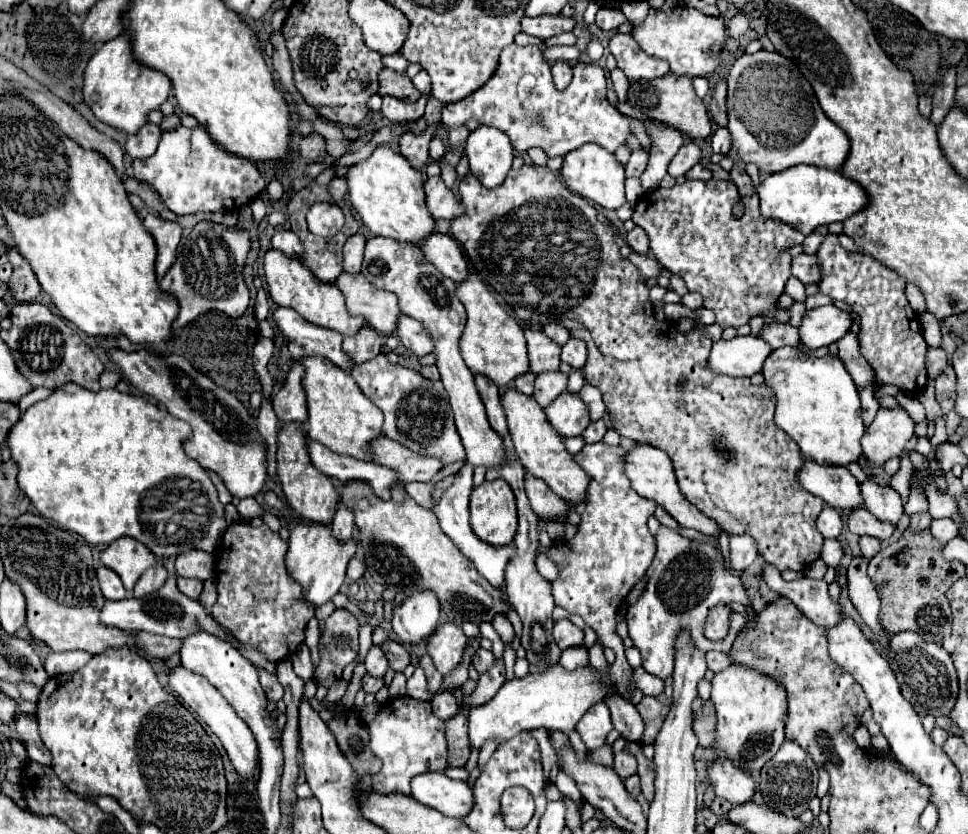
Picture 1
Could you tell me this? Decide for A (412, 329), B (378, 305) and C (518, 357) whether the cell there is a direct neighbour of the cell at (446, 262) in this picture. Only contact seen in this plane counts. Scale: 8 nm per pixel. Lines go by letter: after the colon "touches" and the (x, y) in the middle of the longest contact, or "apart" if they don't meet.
A: apart
B: apart
C: touches (464, 279)

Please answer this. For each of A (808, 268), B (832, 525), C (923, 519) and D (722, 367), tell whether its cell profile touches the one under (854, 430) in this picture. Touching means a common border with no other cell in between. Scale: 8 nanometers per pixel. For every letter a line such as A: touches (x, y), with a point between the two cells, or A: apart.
A: apart
B: apart
C: apart
D: touches (765, 361)

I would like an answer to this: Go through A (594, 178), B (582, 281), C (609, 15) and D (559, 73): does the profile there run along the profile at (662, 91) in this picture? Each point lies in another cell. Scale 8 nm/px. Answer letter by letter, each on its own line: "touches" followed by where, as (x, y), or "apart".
A: apart
B: apart
C: apart
D: apart

